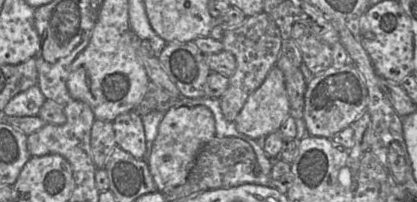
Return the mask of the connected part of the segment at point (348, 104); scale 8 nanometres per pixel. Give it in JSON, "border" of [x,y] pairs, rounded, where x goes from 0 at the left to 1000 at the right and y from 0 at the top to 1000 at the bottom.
{"border":[[[844,317],[820,332],[794,327],[784,347],[753,371],[736,411],[727,559],[736,653],[748,673],[794,688],[875,564],[880,515],[880,426],[856,337]]]}

